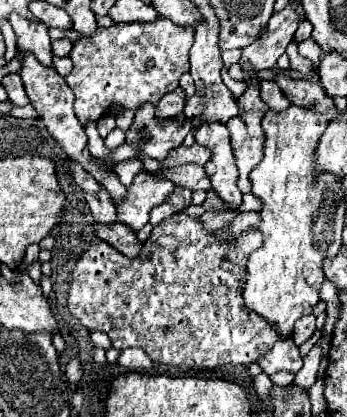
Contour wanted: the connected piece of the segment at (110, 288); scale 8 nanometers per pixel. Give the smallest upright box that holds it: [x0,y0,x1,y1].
[69,213,281,369]

